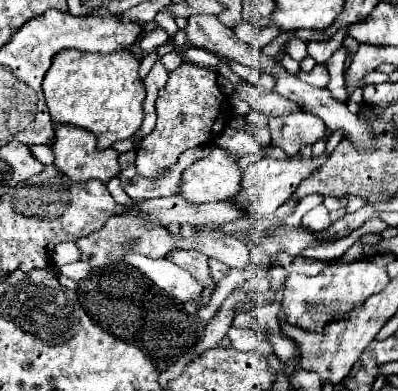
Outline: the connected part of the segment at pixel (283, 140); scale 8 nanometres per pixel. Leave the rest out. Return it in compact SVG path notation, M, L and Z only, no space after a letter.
M294 112L268 120L272 132L272 144L282 148L288 156L300 154L300 148L314 146L326 136L326 126L320 118L308 112Z

